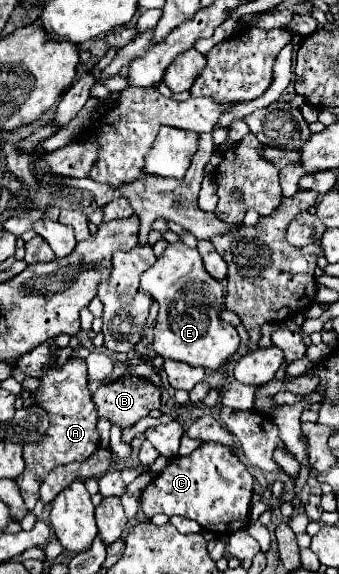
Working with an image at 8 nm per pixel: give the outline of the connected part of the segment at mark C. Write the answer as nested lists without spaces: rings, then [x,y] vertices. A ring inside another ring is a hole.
[[[204,442],[188,456],[176,456],[170,464],[144,488],[142,510],[146,518],[158,512],[168,516],[184,516],[196,520],[204,530],[214,534],[230,534],[244,528],[252,500],[254,478],[238,456],[220,442]]]

